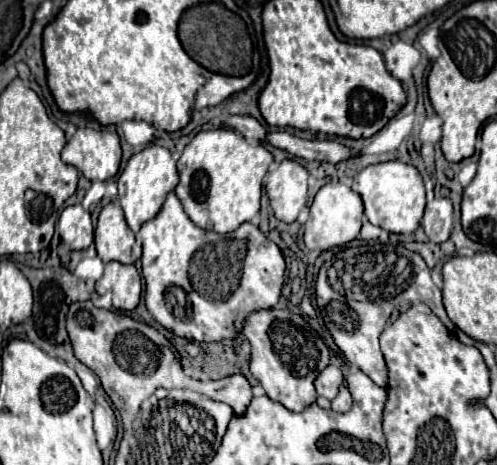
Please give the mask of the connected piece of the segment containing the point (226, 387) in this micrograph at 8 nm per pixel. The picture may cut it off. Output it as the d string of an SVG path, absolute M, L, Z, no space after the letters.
M226 377L222 381L208 383L208 397L228 403L234 415L244 415L246 407L252 401L252 391L246 377Z

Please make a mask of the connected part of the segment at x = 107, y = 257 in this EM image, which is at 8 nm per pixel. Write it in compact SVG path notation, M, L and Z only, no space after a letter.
M118 201L108 203L100 211L94 231L94 241L96 241L98 257L104 263L120 261L128 265L140 257L140 249L136 247L134 233L130 231Z

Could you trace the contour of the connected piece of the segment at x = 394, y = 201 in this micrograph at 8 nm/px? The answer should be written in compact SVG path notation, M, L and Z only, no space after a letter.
M386 161L378 165L368 165L362 169L352 183L352 189L360 193L364 199L368 221L388 233L414 233L422 221L426 207L426 191L422 183L422 175L414 165L402 161Z

